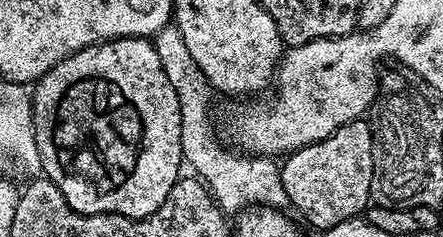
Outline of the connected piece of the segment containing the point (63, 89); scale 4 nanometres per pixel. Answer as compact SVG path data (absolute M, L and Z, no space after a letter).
M112 38L108 42L96 42L78 50L73 56L61 60L45 76L34 83L31 94L31 111L35 125L35 139L39 153L38 165L43 166L42 173L65 196L69 208L82 214L120 214L126 218L148 218L169 196L173 184L179 181L184 169L185 159L181 144L181 104L177 100L177 92L173 92L173 84L169 84L169 76L165 76L165 68L161 68L161 60L155 51L154 41L145 38Z

